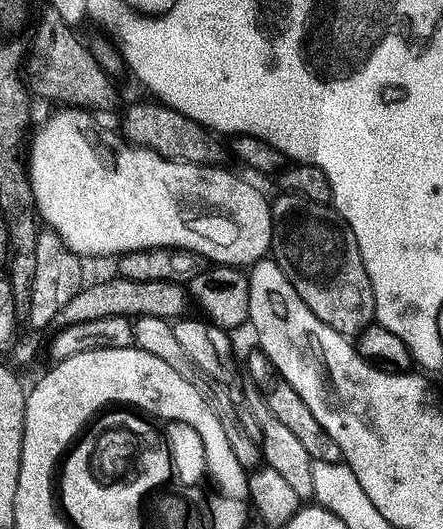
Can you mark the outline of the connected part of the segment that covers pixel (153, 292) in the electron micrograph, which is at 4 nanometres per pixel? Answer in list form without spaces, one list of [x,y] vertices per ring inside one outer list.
[[[121,275],[115,276],[115,281],[106,281],[103,285],[87,284],[66,307],[57,320],[62,327],[88,324],[89,321],[108,319],[109,317],[124,317],[136,319],[151,316],[168,322],[175,322],[187,316],[186,308],[191,308],[192,298],[187,286],[176,282],[133,282]]]

